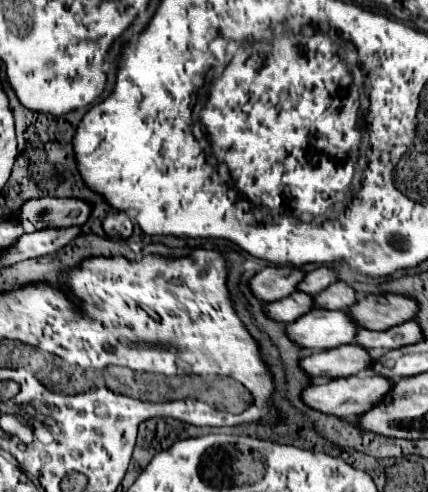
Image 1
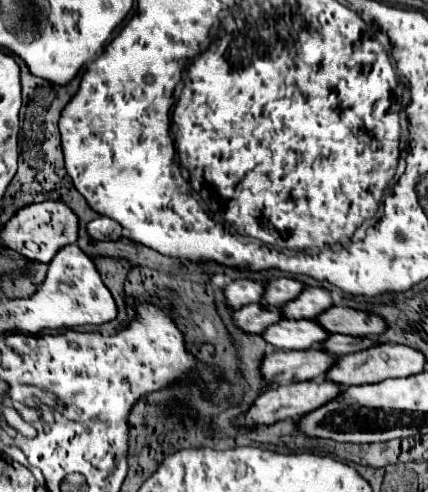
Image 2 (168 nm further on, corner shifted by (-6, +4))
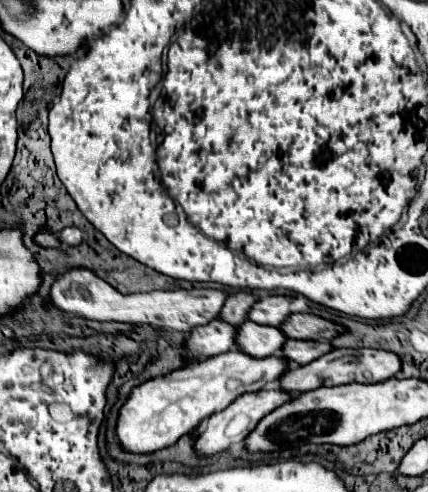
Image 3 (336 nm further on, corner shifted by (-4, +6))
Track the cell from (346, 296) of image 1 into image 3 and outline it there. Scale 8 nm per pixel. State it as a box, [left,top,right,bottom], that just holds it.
[248,296,294,326]

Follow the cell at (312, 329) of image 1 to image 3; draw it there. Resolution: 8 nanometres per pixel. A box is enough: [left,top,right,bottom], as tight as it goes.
[236,320,288,358]

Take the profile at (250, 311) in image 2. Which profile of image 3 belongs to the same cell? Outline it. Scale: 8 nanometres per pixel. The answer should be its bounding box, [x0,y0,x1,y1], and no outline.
[186,318,238,356]

